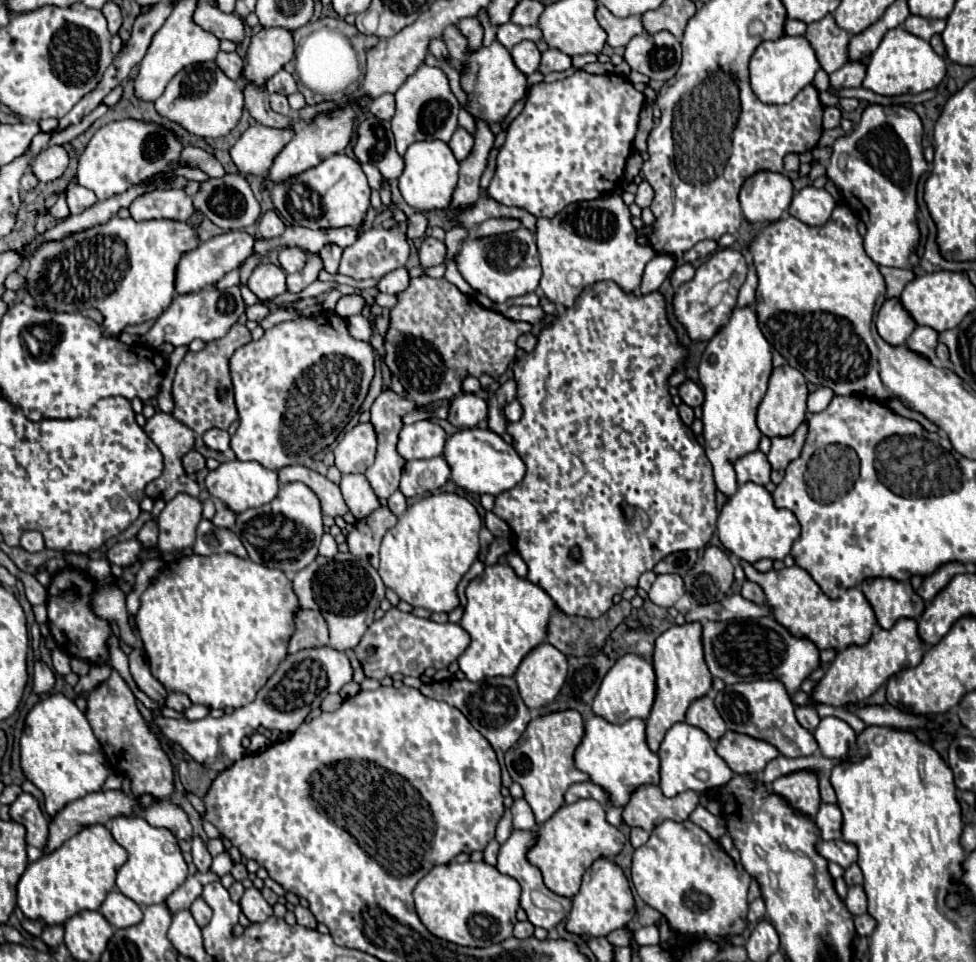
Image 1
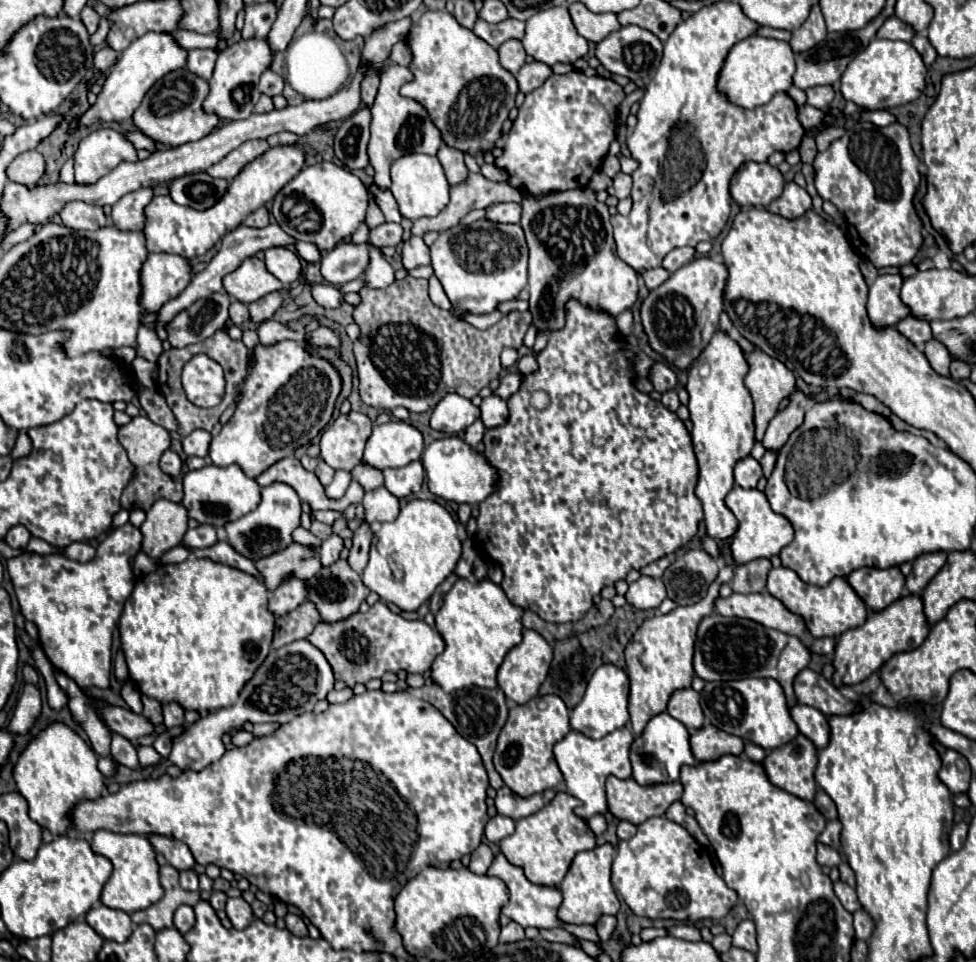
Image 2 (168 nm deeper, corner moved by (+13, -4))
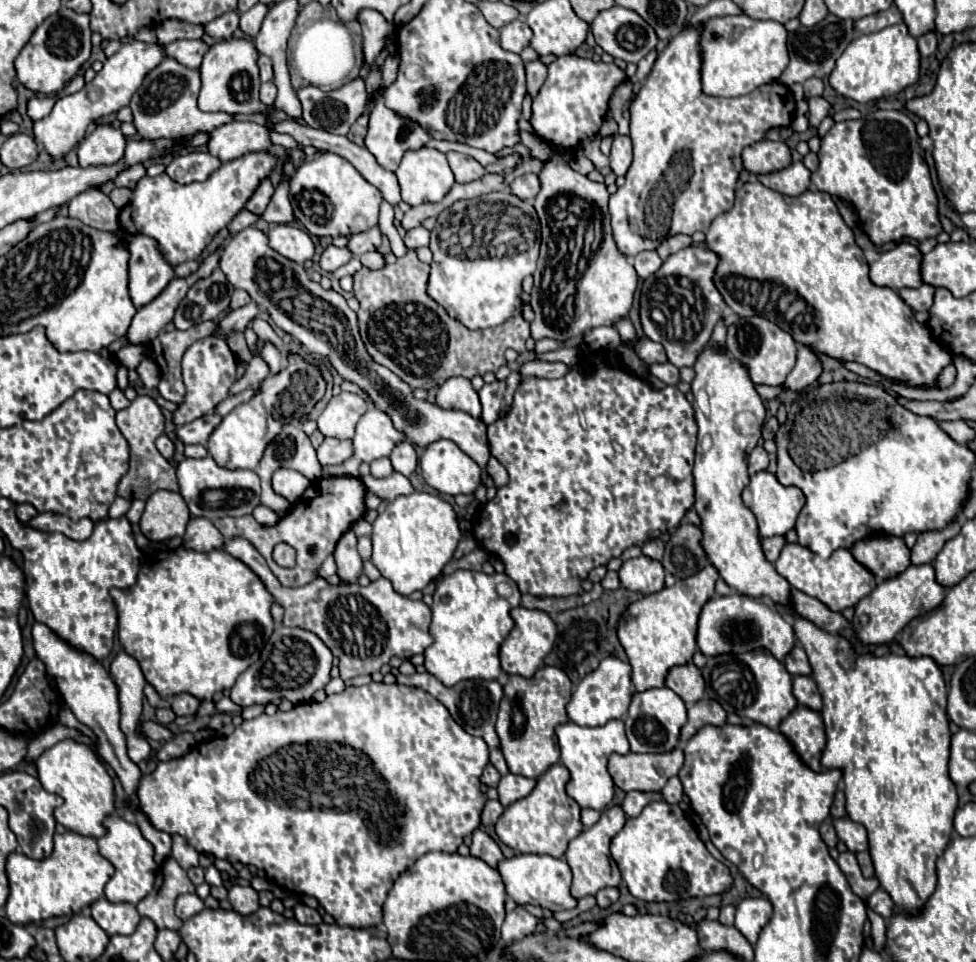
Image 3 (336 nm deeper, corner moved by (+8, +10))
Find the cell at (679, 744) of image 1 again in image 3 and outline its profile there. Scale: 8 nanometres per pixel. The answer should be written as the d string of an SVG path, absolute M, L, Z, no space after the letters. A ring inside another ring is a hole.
M670 688L646 690L632 696L632 704L624 718L626 736L630 740L630 750L636 754L664 754L676 748L680 740L680 730L686 724L686 704Z

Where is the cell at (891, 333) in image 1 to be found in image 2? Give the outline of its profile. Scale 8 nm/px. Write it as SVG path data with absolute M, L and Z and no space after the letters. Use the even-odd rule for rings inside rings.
M881 274L869 286L867 312L877 326L895 326L901 318L911 314L899 298L901 284L901 274Z

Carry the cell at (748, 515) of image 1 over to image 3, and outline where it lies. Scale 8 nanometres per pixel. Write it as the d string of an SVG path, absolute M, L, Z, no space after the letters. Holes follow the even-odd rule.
M756 472L750 476L748 486L742 490L742 500L744 504L754 512L756 522L758 522L758 534L760 538L770 538L770 536L784 536L788 530L794 528L798 512L804 506L804 494L796 486L782 486L774 474L770 472Z

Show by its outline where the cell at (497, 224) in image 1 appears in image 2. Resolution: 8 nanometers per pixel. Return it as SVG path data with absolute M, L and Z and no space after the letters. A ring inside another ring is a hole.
M501 202L487 208L487 218L493 222L519 222L521 218L521 204L517 202Z

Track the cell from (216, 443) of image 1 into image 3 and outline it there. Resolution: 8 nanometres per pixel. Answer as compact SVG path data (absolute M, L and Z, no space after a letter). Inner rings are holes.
M204 414L204 416L196 418L194 422L188 422L188 424L180 426L176 434L184 444L202 444L202 446L206 446L208 436L220 424L220 420L222 418L216 416L216 414Z

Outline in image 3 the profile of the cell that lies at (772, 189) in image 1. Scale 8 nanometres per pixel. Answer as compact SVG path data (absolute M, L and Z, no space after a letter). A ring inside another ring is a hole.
M762 140L744 148L742 162L750 174L772 174L790 166L792 158L784 142Z

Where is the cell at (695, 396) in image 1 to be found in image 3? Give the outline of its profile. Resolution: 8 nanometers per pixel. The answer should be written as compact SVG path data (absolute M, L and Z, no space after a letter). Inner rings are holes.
M640 338L636 344L636 354L646 362L646 364L664 364L668 360L666 352L658 342L650 342L650 338Z

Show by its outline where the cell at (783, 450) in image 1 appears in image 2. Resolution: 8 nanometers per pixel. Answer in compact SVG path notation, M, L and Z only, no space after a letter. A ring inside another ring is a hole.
M795 388L789 396L789 406L785 410L777 412L777 416L773 416L773 420L767 426L767 432L763 438L763 446L767 450L779 450L787 442L789 434L795 428L799 428L799 424L803 422L803 414L805 414L807 404L809 404L807 394Z

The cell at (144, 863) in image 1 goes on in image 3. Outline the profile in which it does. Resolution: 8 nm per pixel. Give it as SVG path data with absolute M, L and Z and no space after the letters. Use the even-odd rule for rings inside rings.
M114 814L106 816L104 828L106 828L106 834L98 838L98 848L100 848L100 854L106 860L110 860L116 868L114 876L108 880L108 884L104 888L104 896L110 902L138 904L154 888L154 880L156 880L156 872L158 872L158 864L154 862L154 846L142 836L138 824L128 822L120 816L114 816Z

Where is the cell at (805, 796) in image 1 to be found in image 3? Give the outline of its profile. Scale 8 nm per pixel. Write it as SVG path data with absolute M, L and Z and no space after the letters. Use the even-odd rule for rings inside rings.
M798 706L794 714L790 714L780 724L780 732L788 738L794 752L808 768L812 768L814 772L822 770L820 756L826 746L826 734L820 712Z

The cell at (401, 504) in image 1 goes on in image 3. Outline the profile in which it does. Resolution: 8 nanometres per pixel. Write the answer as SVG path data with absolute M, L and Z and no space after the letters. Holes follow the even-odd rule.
M392 472L386 478L374 478L374 476L366 476L364 478L364 476L358 476L358 480L366 486L368 492L372 492L380 500L388 500L388 502L396 500L402 494L414 492L410 480L406 476L402 476L402 474L398 474L398 472Z

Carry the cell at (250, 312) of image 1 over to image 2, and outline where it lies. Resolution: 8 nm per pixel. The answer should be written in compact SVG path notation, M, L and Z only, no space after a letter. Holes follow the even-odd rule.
M233 300L231 306L229 306L229 318L233 320L235 326L245 326L249 322L249 310L243 302L237 302Z

